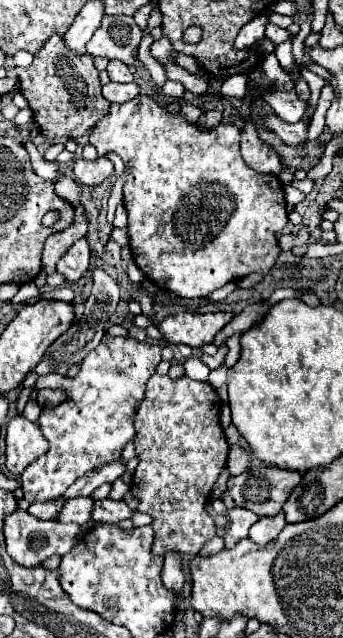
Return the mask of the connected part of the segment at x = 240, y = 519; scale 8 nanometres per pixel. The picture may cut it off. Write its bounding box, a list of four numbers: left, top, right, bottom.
[225,507,259,549]

